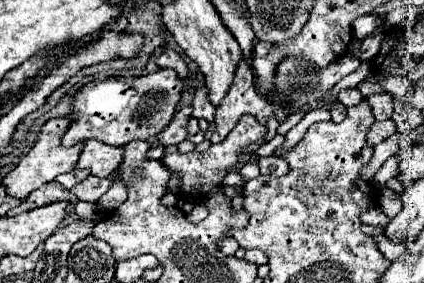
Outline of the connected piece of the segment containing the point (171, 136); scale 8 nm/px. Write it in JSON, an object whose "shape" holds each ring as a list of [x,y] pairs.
{"shape":[[[184,106],[182,110],[178,110],[178,114],[172,118],[172,122],[164,128],[164,132],[158,134],[158,140],[162,146],[172,146],[172,144],[178,144],[182,140],[188,138],[188,132],[186,132],[186,126],[188,126],[188,120],[190,120],[190,114],[192,114],[192,108],[190,106]]]}

